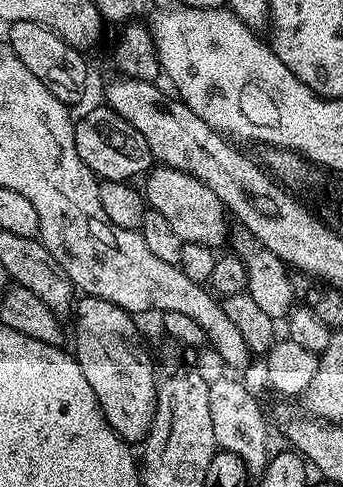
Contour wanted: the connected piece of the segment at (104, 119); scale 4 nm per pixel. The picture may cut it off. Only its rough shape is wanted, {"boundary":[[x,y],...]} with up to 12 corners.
{"boundary":[[106,105],[78,116],[77,157],[100,180],[153,166],[145,137]]}

